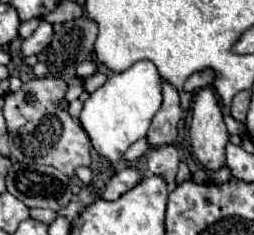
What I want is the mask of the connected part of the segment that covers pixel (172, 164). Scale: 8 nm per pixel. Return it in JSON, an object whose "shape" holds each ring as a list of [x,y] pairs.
{"shape":[[[173,145],[153,147],[147,157],[147,167],[155,175],[163,175],[167,181],[173,181],[179,167],[179,153]]]}

